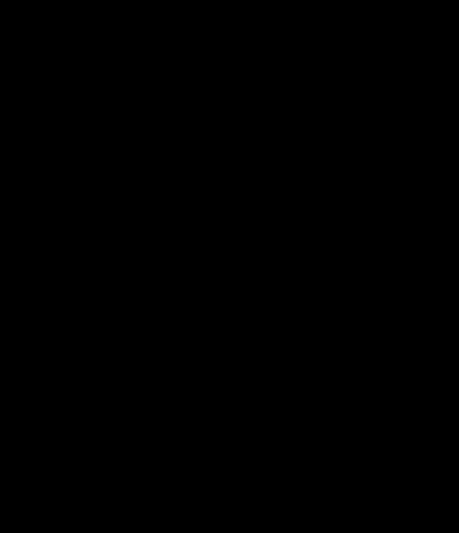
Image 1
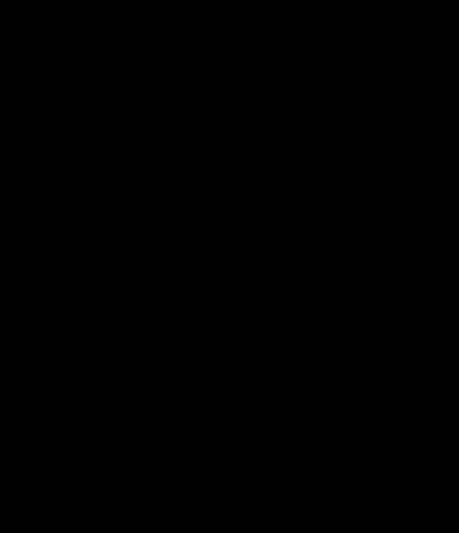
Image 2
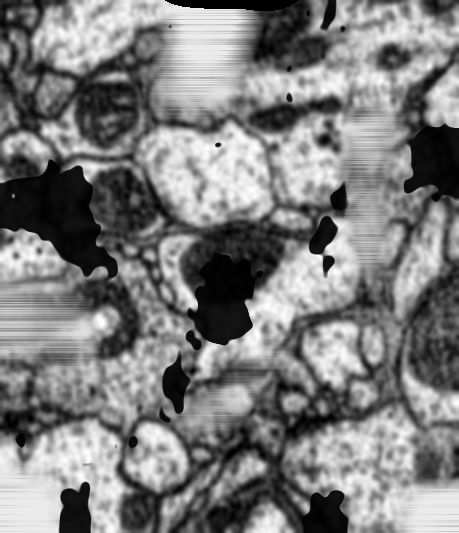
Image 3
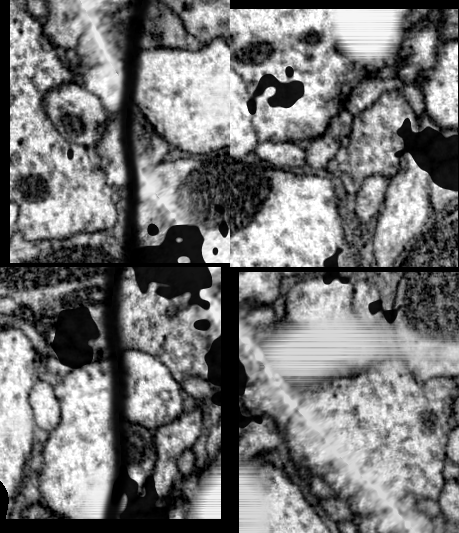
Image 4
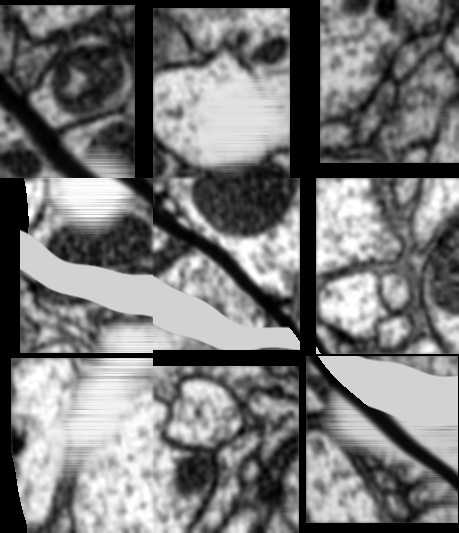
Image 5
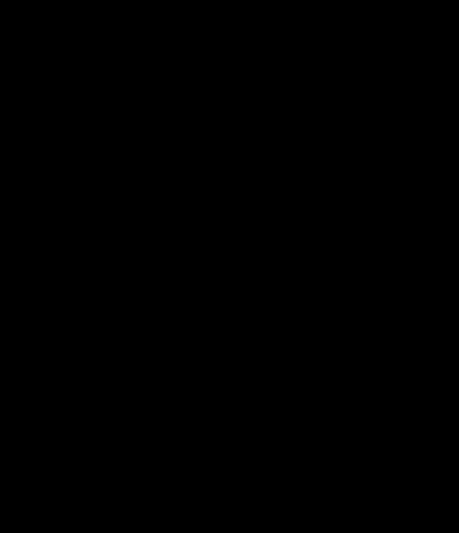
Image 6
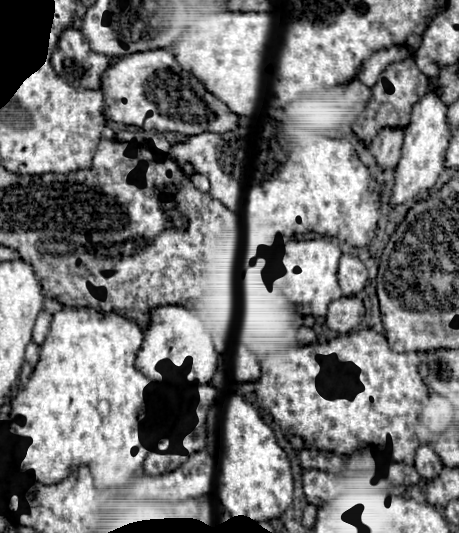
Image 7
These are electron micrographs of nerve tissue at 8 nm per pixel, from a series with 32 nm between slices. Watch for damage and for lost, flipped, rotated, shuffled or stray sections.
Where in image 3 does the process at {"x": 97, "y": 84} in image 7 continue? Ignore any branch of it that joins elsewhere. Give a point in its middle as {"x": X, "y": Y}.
{"x": 30, "y": 158}

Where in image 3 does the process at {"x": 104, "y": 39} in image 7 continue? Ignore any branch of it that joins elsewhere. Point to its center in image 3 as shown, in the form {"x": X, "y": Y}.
{"x": 107, "y": 117}

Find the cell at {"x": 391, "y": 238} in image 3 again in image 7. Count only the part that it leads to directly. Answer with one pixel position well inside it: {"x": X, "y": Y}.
{"x": 388, "y": 149}

